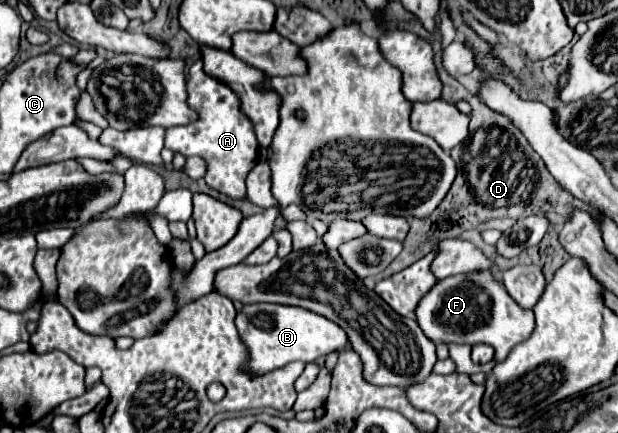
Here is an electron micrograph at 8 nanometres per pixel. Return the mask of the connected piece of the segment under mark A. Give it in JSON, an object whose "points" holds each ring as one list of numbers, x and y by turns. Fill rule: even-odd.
{"points":[[196,60,188,70,186,80,188,92,188,106,192,106,198,114,198,120,186,126,172,126,166,128,166,142,164,146,180,152,184,156,200,156,206,162,206,184,224,192,232,198,246,198,246,176,252,166,258,162,258,140,254,136,252,122,240,112,238,96,228,88,222,86,218,80,210,78,202,70,202,60]]}

